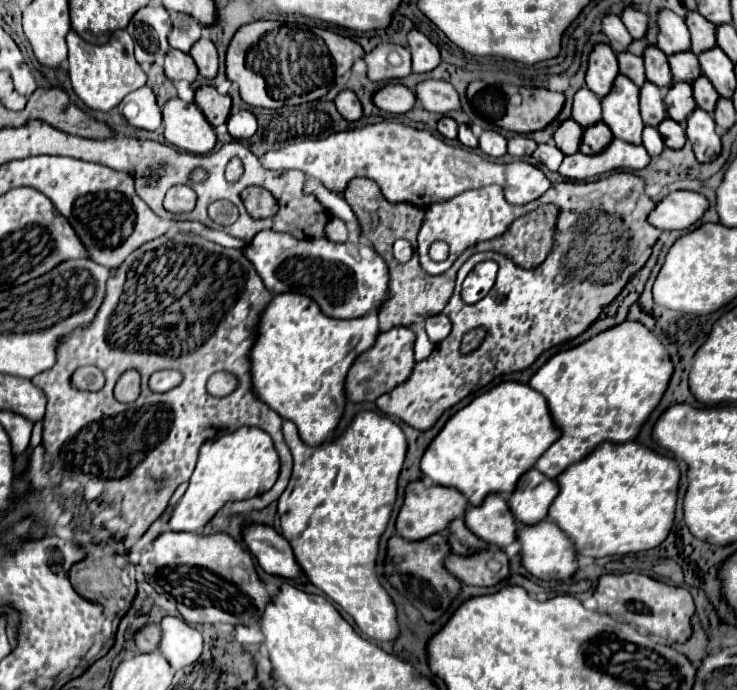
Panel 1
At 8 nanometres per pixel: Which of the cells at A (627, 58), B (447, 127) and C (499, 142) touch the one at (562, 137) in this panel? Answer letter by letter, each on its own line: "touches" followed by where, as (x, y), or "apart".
A: apart
B: apart
C: apart

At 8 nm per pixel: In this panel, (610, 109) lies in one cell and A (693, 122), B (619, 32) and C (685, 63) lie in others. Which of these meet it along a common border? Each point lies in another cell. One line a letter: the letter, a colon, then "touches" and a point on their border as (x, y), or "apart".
A: apart
B: apart
C: apart

